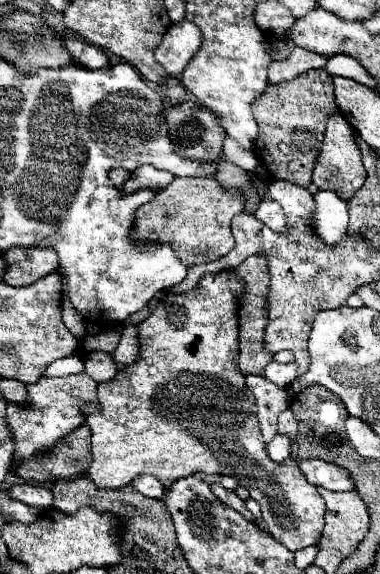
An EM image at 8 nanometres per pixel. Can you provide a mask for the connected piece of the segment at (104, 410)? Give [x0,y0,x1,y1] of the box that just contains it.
[87,271,323,551]

